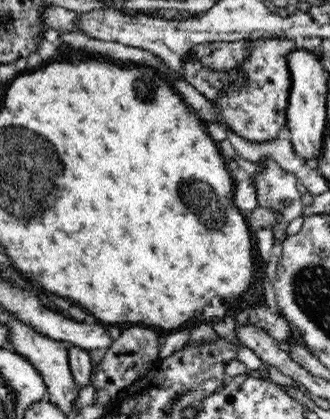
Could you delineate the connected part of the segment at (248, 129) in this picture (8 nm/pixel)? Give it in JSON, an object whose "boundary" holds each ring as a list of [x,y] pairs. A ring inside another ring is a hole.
{"boundary":[[[253,38],[250,54],[238,65],[242,80],[233,82],[214,105],[218,121],[251,143],[266,143],[279,137],[287,124],[287,105],[293,80],[287,57],[300,45],[296,38]]]}

